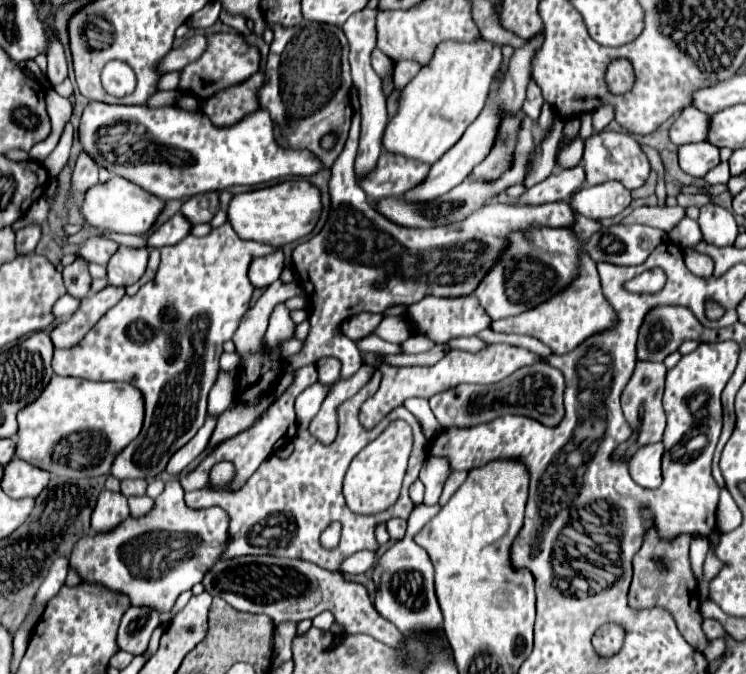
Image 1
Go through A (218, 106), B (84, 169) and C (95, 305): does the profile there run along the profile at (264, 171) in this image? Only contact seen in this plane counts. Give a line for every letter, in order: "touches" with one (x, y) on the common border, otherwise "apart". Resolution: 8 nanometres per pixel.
A: touches (230, 125)
B: touches (92, 156)
C: apart

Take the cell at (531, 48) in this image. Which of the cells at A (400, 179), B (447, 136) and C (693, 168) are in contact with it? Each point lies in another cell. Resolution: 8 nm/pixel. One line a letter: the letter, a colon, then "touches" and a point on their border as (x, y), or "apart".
A: touches (422, 183)
B: touches (466, 127)
C: apart

